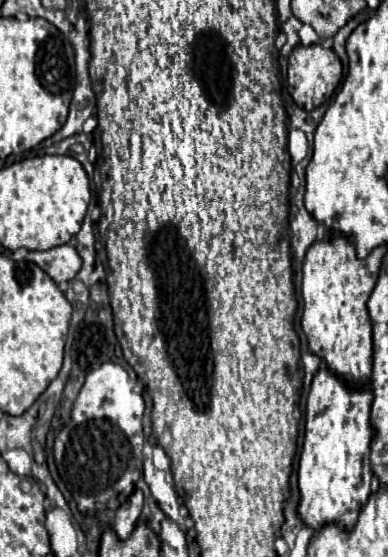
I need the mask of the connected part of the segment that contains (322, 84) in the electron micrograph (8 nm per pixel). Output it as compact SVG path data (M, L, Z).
M297 45L289 55L289 93L293 101L305 111L313 111L321 103L325 103L337 89L343 77L343 65L333 49L325 49L321 45Z

